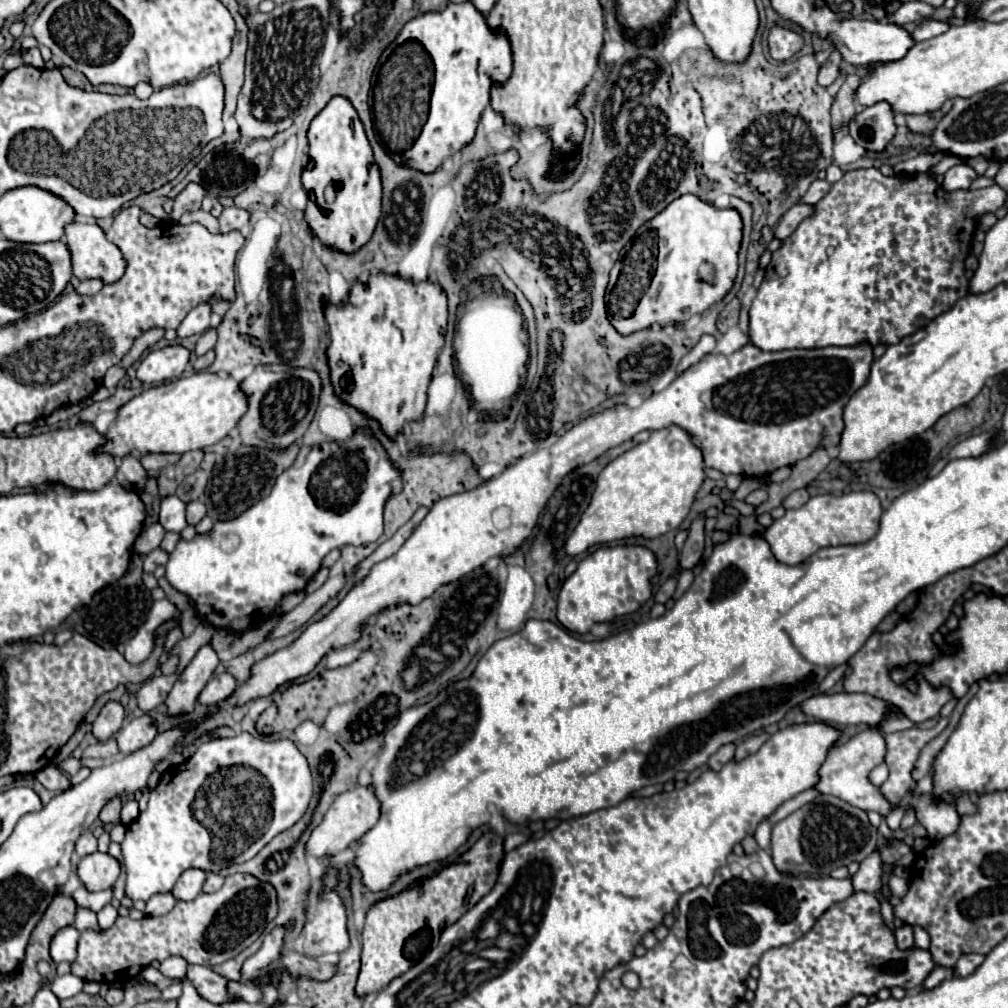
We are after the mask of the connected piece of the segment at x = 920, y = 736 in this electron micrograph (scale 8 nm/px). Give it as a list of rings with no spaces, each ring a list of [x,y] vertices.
[[[940,718],[934,728],[912,728],[912,730],[884,734],[884,742],[886,742],[884,762],[890,774],[888,780],[880,786],[882,796],[898,804],[906,794],[912,794],[916,790],[912,770],[918,760],[918,754],[946,726],[948,726],[948,718]]]

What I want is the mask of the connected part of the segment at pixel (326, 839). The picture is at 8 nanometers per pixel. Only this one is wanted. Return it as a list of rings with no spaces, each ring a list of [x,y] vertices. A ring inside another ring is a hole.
[[[372,784],[356,786],[356,788],[340,794],[334,800],[334,804],[326,812],[324,820],[320,822],[320,826],[316,826],[316,830],[312,832],[306,850],[312,856],[332,856],[332,854],[348,848],[352,842],[360,840],[364,836],[364,832],[368,832],[378,822],[378,818],[380,818],[380,802],[376,800]]]

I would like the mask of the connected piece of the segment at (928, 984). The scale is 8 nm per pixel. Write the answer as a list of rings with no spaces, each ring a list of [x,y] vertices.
[[[938,966],[938,968],[934,968],[932,974],[924,980],[924,988],[934,988],[936,984],[940,984],[942,980],[952,978],[952,976],[954,976],[954,972],[952,972],[950,968],[942,968],[942,966]]]

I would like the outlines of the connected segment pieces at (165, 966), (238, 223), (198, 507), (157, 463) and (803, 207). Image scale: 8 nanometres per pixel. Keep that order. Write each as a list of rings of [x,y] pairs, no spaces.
[[[170,956],[168,960],[164,960],[160,964],[160,972],[166,978],[184,978],[186,976],[186,968],[188,968],[188,962],[182,956]]]
[[[226,208],[218,220],[220,220],[220,234],[232,232],[232,230],[244,232],[248,226],[250,214],[242,208]]]
[[[194,500],[194,502],[186,504],[186,520],[188,520],[188,524],[196,526],[204,518],[204,514],[206,514],[206,508],[204,508],[204,504],[200,500]]]
[[[148,454],[148,456],[140,456],[140,462],[146,470],[162,470],[168,464],[178,462],[180,454]]]
[[[794,204],[788,212],[784,212],[784,216],[780,218],[780,224],[776,224],[774,238],[778,238],[778,240],[788,238],[804,218],[812,216],[812,212],[814,212],[814,208],[808,204]]]

